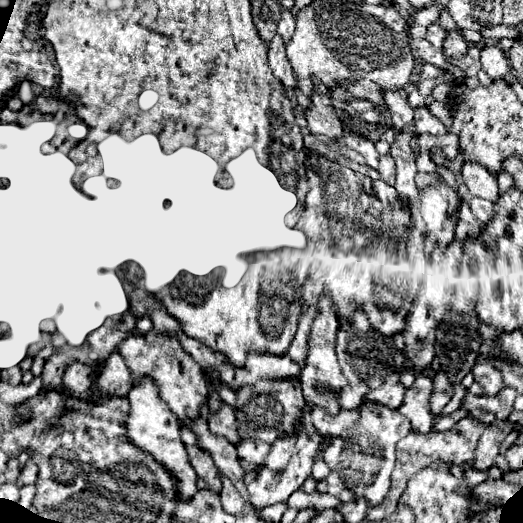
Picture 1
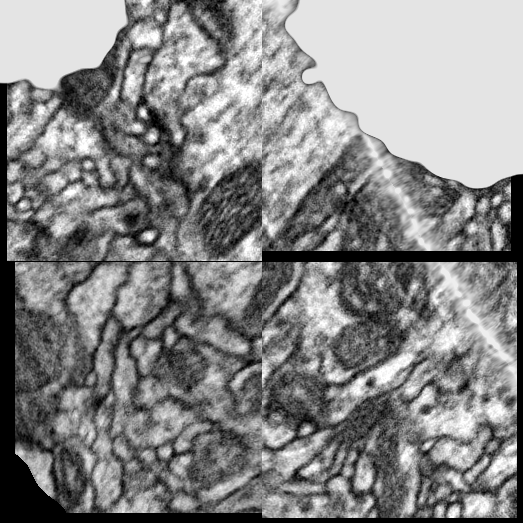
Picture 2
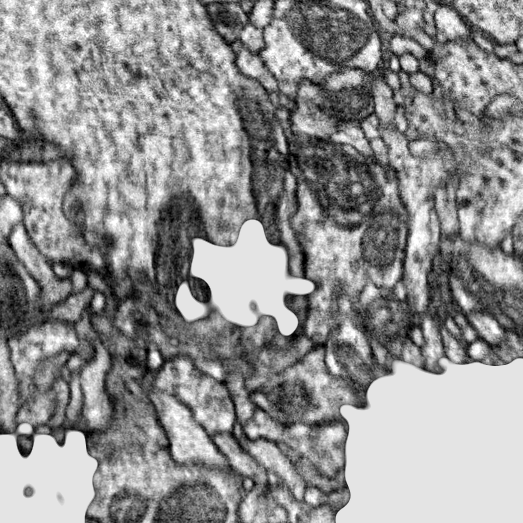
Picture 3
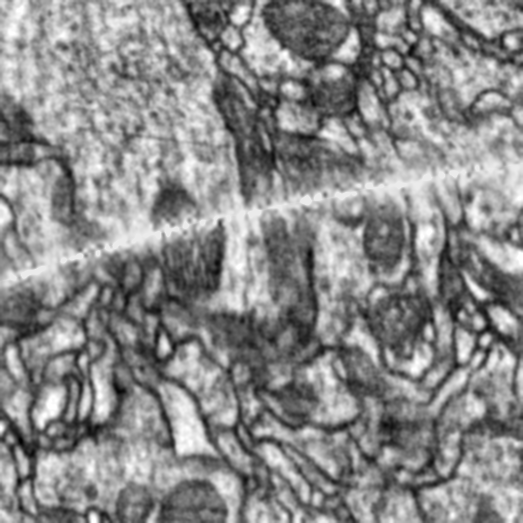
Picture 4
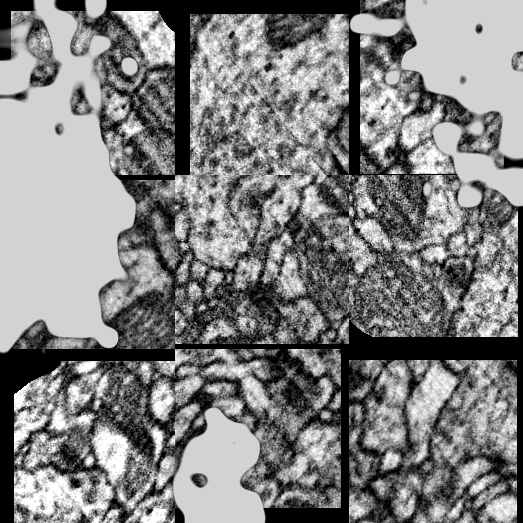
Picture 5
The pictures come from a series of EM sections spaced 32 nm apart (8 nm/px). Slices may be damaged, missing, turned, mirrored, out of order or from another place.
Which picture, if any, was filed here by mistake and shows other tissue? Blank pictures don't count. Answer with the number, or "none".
none

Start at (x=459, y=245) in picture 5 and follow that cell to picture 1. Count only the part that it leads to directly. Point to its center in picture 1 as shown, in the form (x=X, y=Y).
(x=287, y=27)

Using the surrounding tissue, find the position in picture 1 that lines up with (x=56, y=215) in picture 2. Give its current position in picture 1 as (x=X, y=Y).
(x=61, y=367)

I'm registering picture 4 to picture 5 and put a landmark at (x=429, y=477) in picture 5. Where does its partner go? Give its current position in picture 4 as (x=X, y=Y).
(x=125, y=367)

